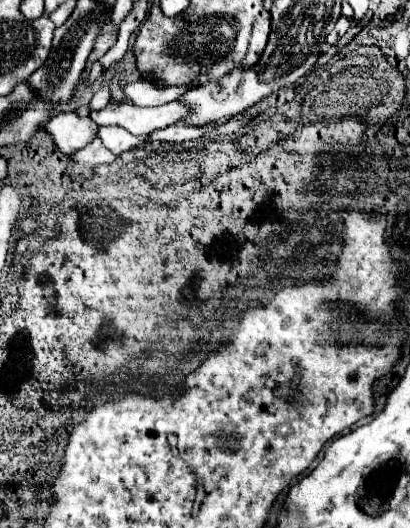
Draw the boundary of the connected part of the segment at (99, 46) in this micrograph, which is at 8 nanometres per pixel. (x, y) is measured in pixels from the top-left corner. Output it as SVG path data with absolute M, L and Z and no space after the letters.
M109 20L107 26L105 26L105 28L101 30L101 34L97 36L97 42L95 42L95 46L93 46L93 54L91 54L89 60L87 60L87 68L85 68L85 72L83 72L83 78L87 76L91 64L93 64L95 60L99 60L111 46L114 46L115 42L117 42L117 34L119 34L119 28Z

